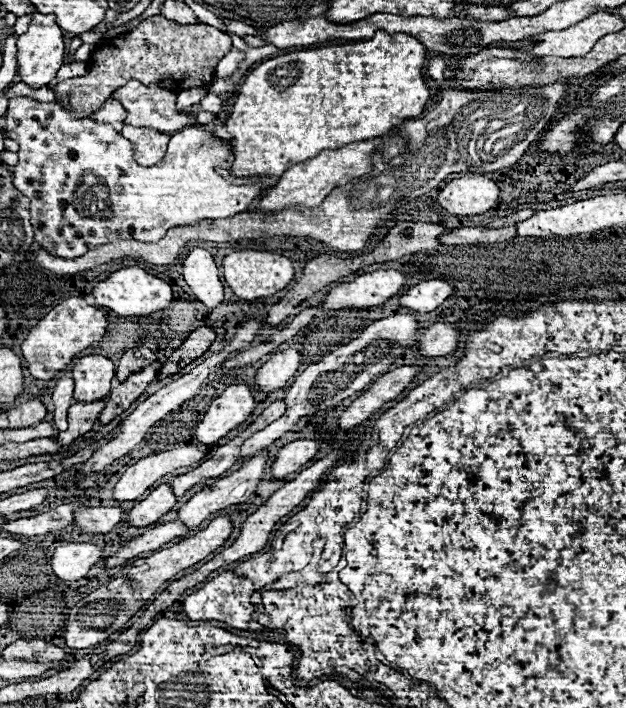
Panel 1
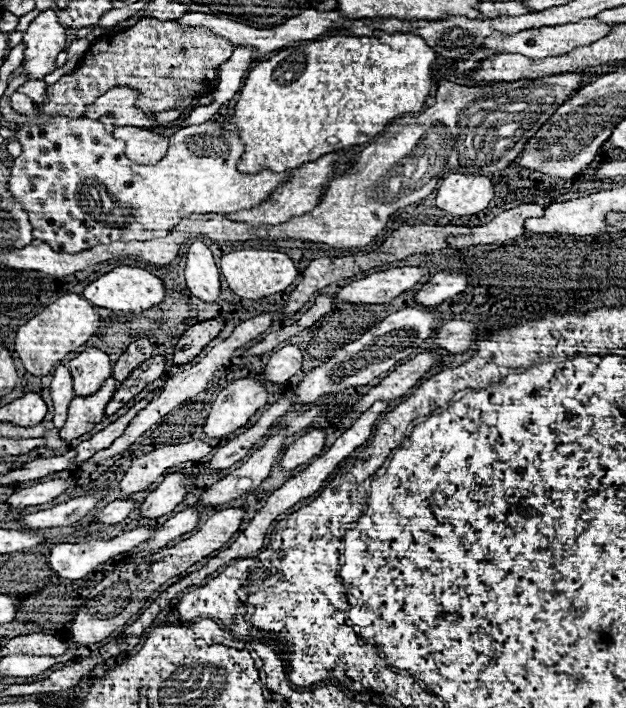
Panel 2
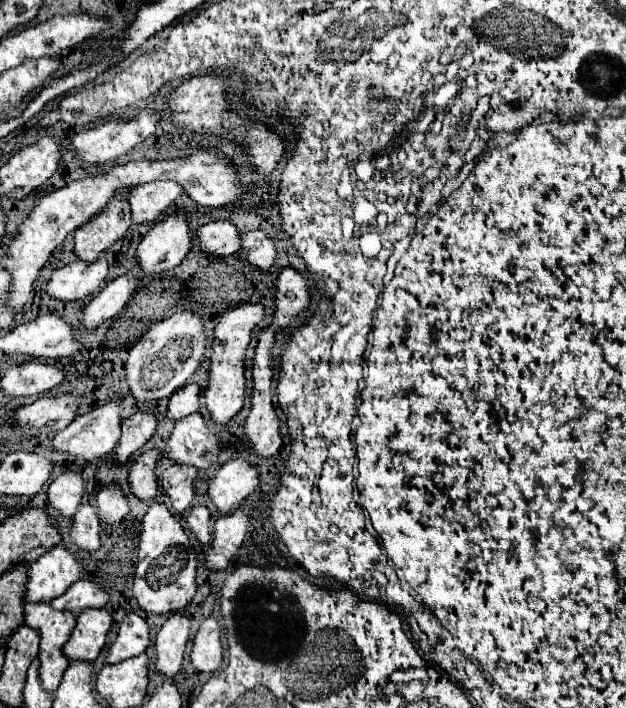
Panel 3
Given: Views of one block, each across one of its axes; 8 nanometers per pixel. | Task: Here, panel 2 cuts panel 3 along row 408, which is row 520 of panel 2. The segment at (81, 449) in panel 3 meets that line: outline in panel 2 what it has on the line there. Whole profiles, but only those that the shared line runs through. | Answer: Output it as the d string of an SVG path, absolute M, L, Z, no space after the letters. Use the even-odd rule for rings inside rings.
M122 498L122 500L114 500L110 504L106 504L102 510L96 512L96 520L100 524L118 524L122 522L132 510L134 510L134 504L136 500L130 500L130 498Z

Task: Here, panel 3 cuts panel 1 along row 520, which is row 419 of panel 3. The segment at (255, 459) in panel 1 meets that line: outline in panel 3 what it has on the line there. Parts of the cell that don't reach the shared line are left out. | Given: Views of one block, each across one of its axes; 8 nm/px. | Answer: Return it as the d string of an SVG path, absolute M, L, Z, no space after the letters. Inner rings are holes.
M198 412L186 416L186 420L176 422L162 456L174 460L176 464L198 466L208 470L216 464L220 454L220 440L214 438Z

